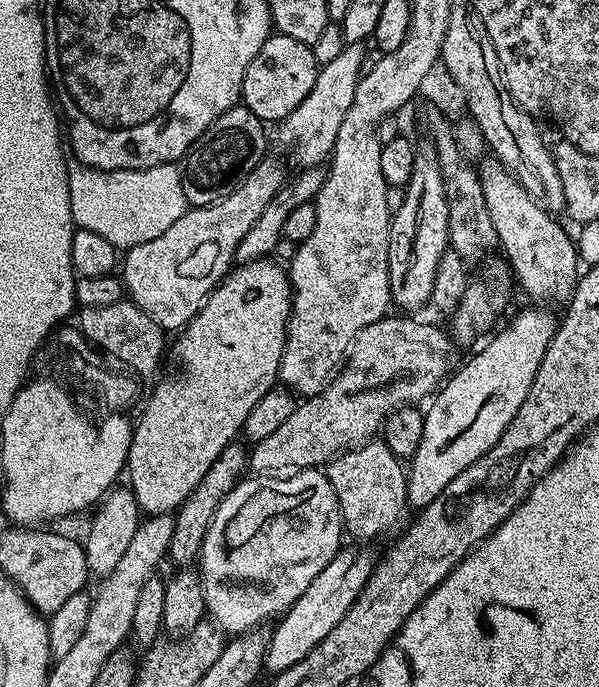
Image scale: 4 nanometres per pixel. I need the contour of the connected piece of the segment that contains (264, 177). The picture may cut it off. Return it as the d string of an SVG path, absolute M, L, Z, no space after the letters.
M271 158L262 159L242 183L231 188L221 200L201 208L189 207L166 234L158 234L158 238L150 238L150 242L127 249L122 256L122 283L127 299L154 318L160 328L184 329L196 317L204 299L228 275L238 242L246 238L250 226L254 226L262 210L270 206L270 198L274 198L285 183L283 166Z

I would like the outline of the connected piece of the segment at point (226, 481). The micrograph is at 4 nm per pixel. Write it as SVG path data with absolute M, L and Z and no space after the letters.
M240 442L228 444L226 450L222 450L222 454L218 454L218 458L210 466L210 470L204 475L202 482L198 482L195 490L176 509L174 513L176 517L174 534L170 538L167 555L167 559L169 561L173 560L176 566L191 565L199 557L200 547L206 538L206 530L210 526L218 506L226 498L226 494L230 494L230 490L234 490L234 486L240 483L245 475L246 469L250 464L250 452L247 447L244 449L243 446L245 447Z

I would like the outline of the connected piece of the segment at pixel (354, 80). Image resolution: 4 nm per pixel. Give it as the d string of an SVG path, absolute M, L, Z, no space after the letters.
M363 43L345 44L342 54L338 54L334 62L326 62L317 71L314 90L302 98L300 105L287 118L279 121L280 144L288 148L300 168L315 168L331 157L342 118L346 118L346 110L350 110L350 102L354 102L354 90L360 81L359 67L365 51Z

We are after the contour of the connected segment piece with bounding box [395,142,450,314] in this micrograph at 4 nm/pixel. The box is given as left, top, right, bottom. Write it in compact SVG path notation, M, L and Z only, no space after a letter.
M424 142L416 148L416 157L414 158L414 174L410 178L410 182L404 189L405 201L402 206L406 206L406 210L414 210L414 206L422 208L422 224L418 226L418 240L416 246L424 246L430 240L430 252L416 252L416 262L408 274L408 278L404 278L402 284L402 294L398 294L398 303L395 307L404 314L416 314L423 304L427 305L432 299L432 291L434 290L434 274L438 270L438 262L442 258L444 252L449 251L448 243L448 211L446 210L446 190L444 189L444 179L440 173L438 166L438 158L436 150L431 143Z

